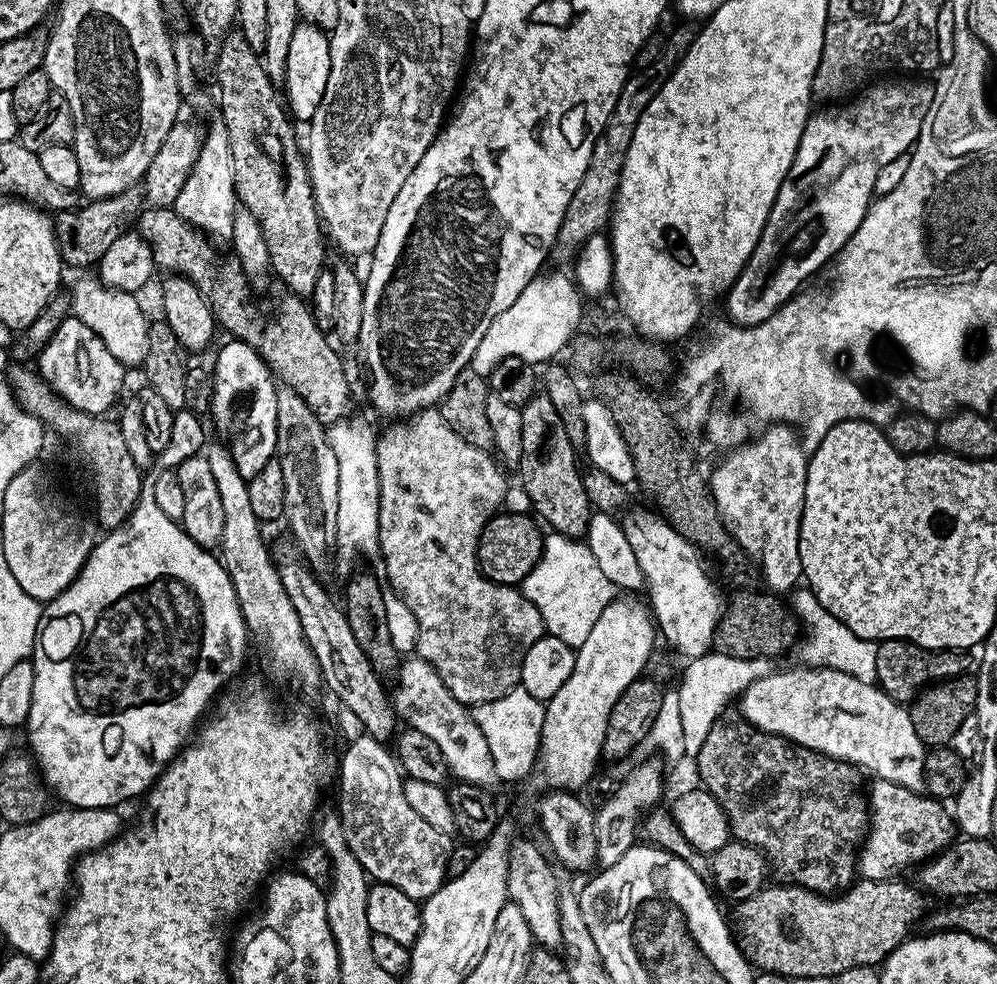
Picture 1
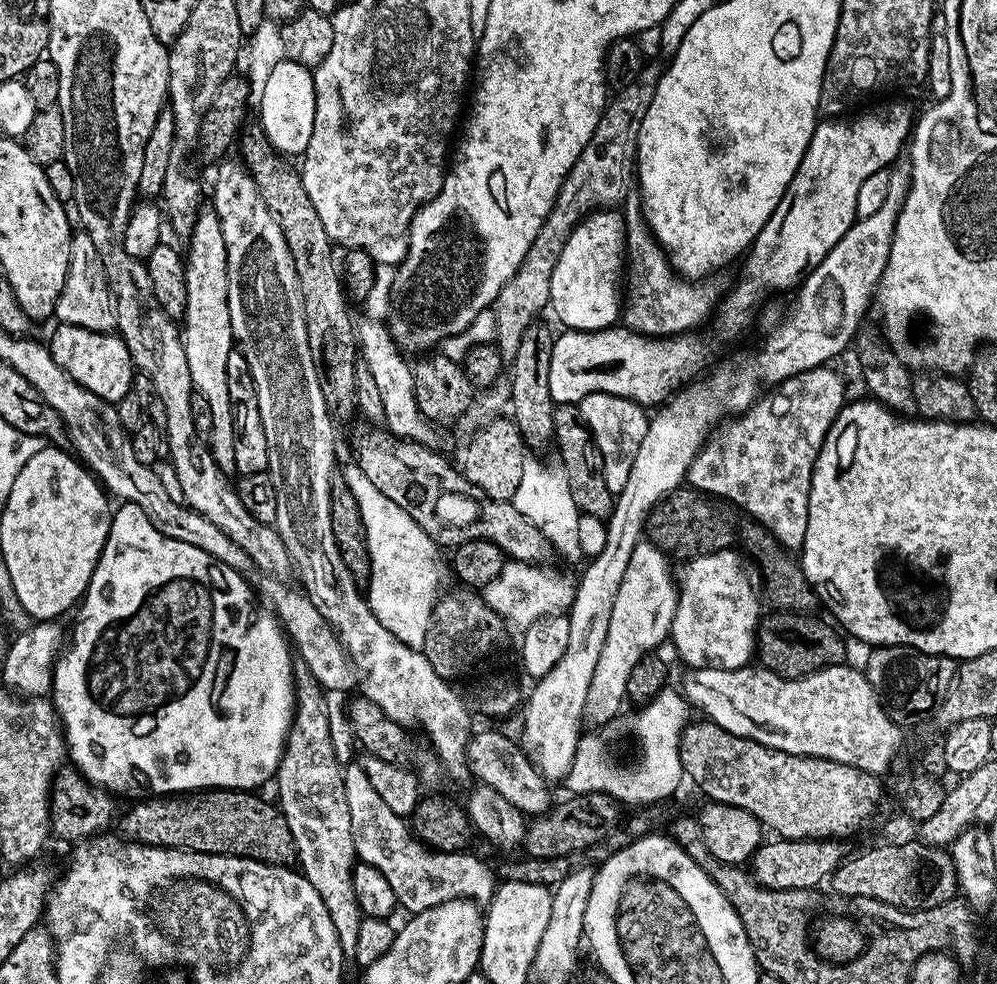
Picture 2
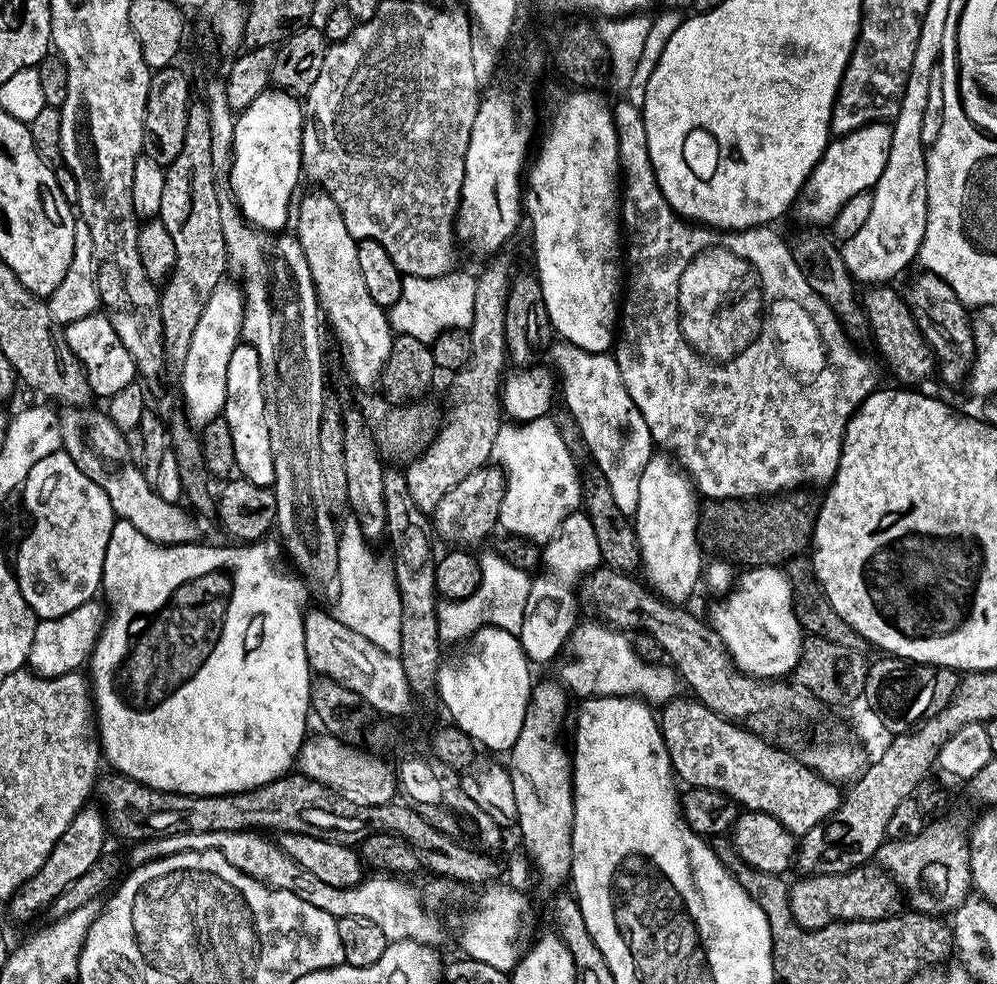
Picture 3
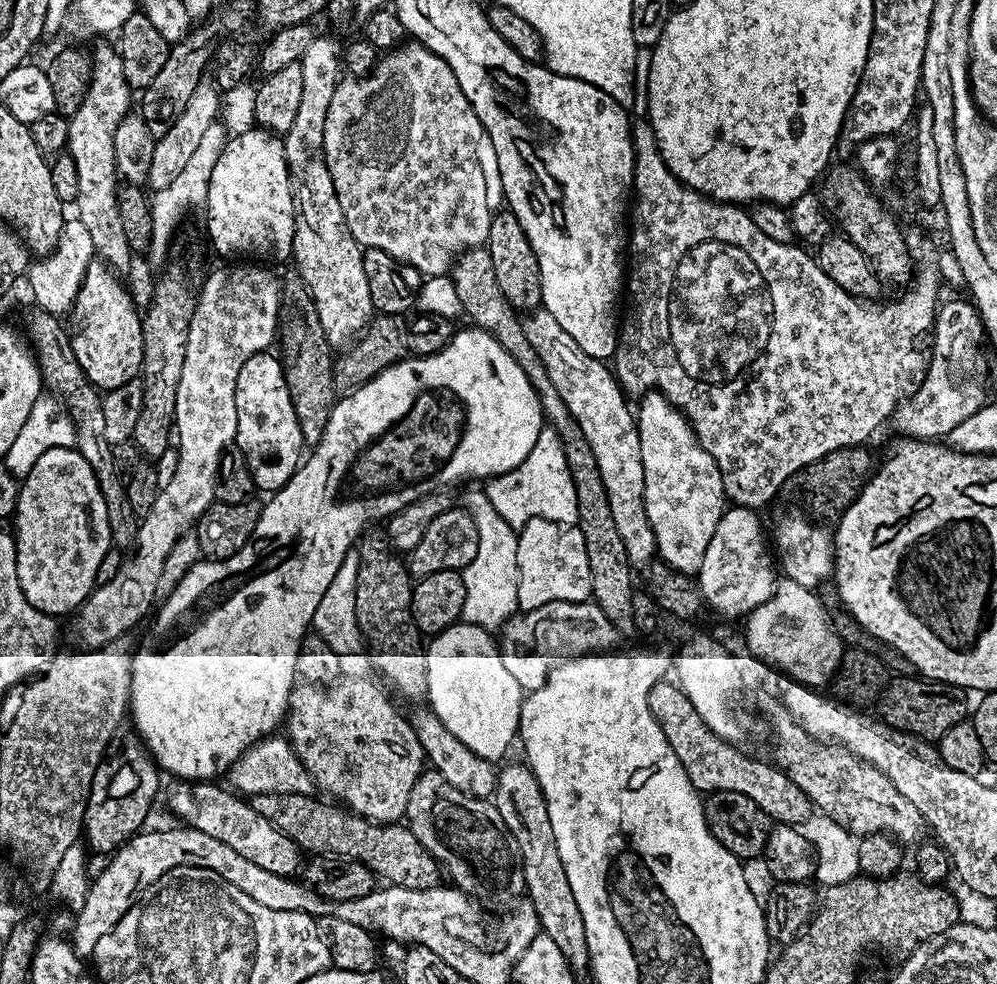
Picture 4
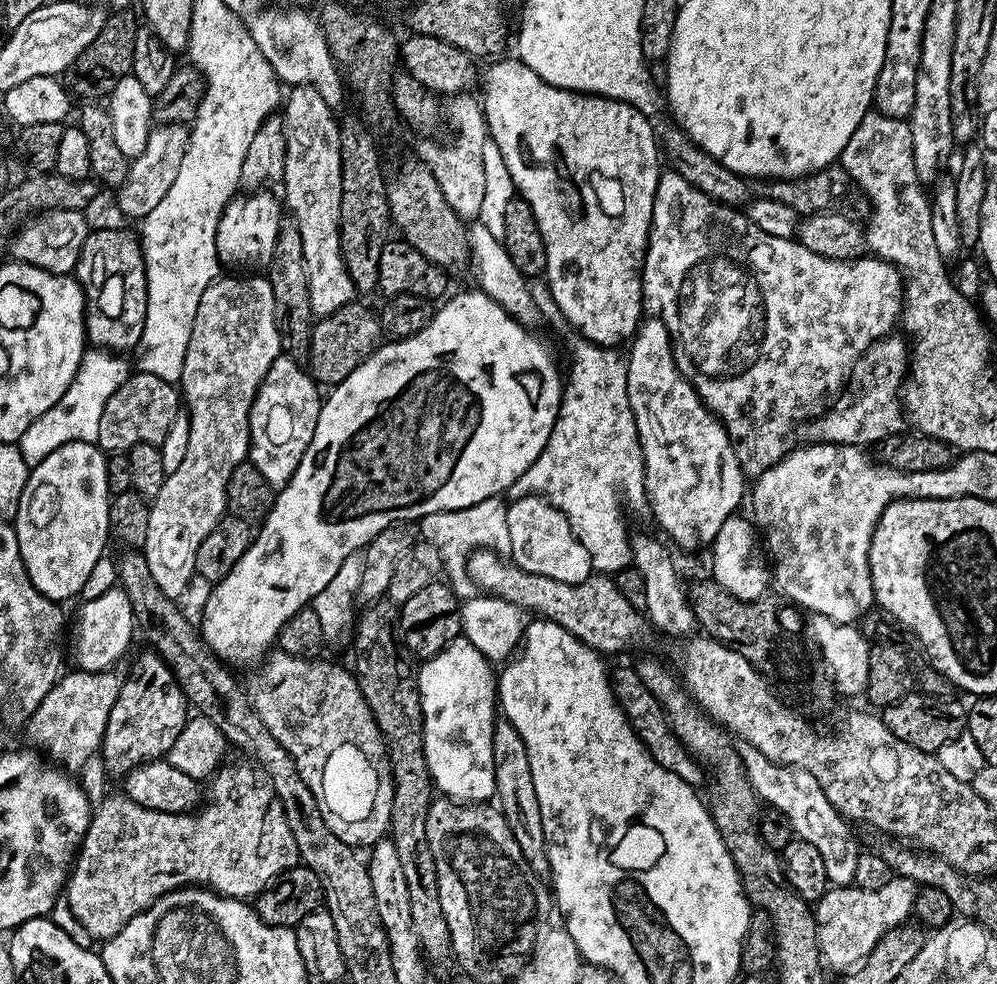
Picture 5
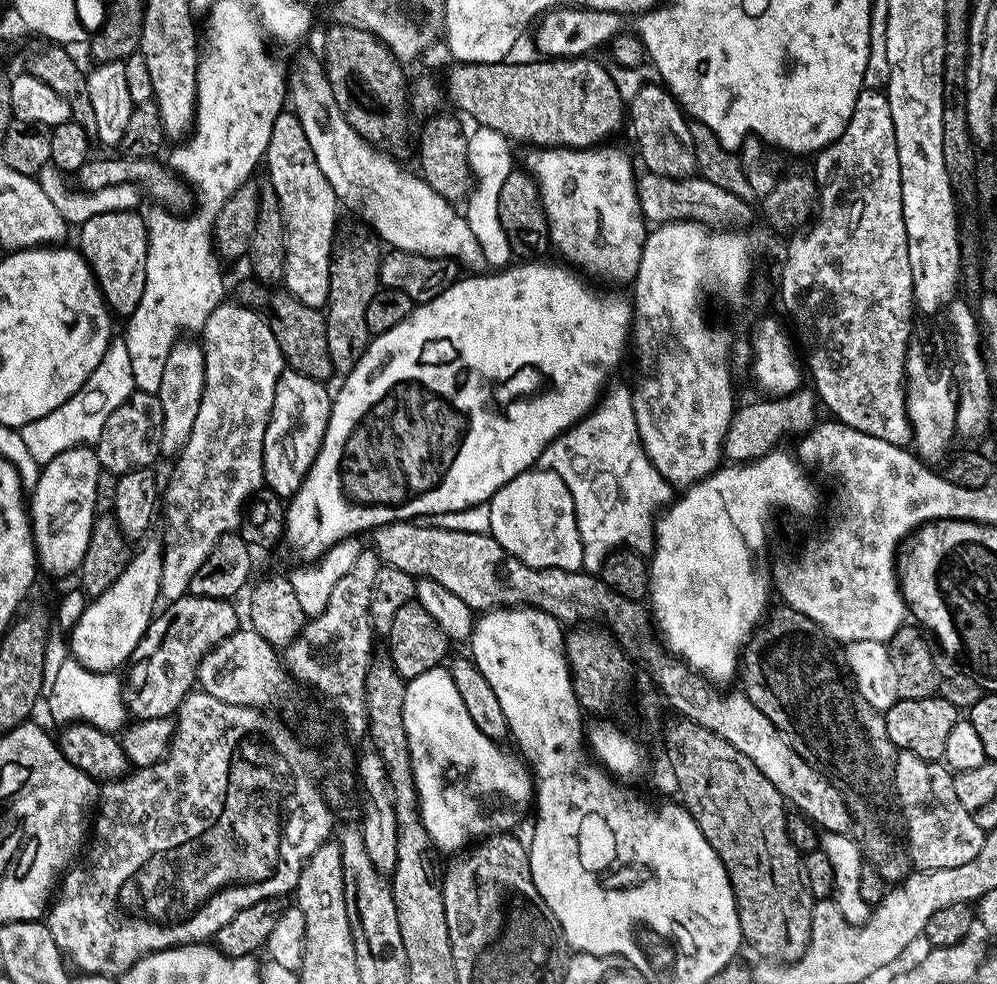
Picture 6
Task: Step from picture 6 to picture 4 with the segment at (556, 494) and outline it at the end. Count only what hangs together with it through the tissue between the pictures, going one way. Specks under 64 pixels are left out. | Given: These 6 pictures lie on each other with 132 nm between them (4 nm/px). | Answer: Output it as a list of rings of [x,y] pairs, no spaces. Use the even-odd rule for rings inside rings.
[[[534,518],[519,529],[518,542],[518,608],[529,612],[546,602],[588,600],[590,586],[590,562],[586,562],[586,542],[579,527],[556,524],[546,518]]]

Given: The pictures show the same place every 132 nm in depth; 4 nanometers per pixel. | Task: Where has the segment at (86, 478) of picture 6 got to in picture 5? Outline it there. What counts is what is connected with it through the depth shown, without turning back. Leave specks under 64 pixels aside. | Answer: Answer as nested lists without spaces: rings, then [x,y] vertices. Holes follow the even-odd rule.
[[[79,440],[58,446],[54,454],[31,465],[14,527],[26,574],[46,598],[65,602],[78,595],[99,566],[104,547],[110,544],[107,464],[105,453],[96,444]]]

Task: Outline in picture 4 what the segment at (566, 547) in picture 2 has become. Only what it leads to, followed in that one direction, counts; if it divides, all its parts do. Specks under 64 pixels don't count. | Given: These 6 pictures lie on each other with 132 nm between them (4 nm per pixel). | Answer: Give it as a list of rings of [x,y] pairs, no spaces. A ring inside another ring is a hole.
[[[545,427],[534,442],[534,450],[514,470],[487,481],[486,491],[490,506],[502,514],[502,518],[514,529],[522,529],[534,518],[546,518],[556,524],[575,525],[578,521],[578,498],[574,490],[572,475],[566,462],[566,454],[558,434]]]

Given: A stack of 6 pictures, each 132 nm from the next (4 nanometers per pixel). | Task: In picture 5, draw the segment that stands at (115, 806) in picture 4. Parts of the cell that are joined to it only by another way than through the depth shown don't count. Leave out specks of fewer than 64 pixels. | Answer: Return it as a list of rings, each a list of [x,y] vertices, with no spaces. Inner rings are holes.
[[[144,650],[128,676],[126,672],[121,679],[118,698],[108,715],[98,751],[104,758],[104,767],[112,774],[127,774],[139,764],[167,757],[189,719],[190,705],[176,675],[155,651]]]

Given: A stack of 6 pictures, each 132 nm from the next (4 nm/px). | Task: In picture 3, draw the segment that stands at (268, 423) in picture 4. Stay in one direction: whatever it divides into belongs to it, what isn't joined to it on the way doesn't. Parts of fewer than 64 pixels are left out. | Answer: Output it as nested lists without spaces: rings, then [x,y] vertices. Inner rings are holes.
[[[241,342],[234,354],[230,354],[230,367],[226,370],[226,402],[222,419],[230,426],[234,437],[234,462],[236,472],[254,486],[272,488],[275,485],[274,453],[270,451],[270,426],[266,426],[266,398],[262,382],[262,366],[258,362],[258,350]]]

